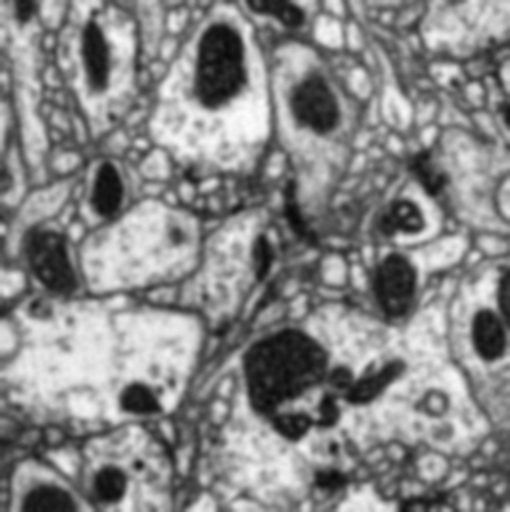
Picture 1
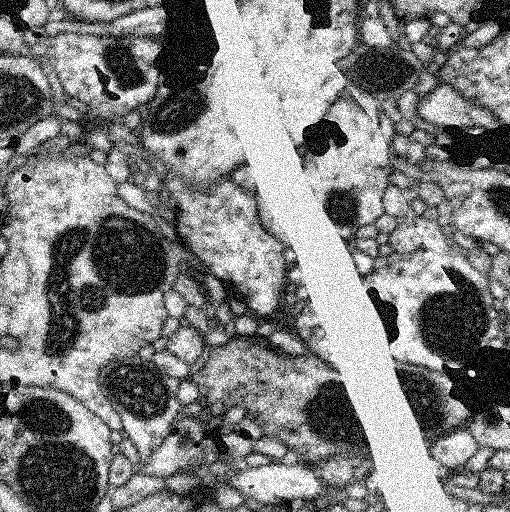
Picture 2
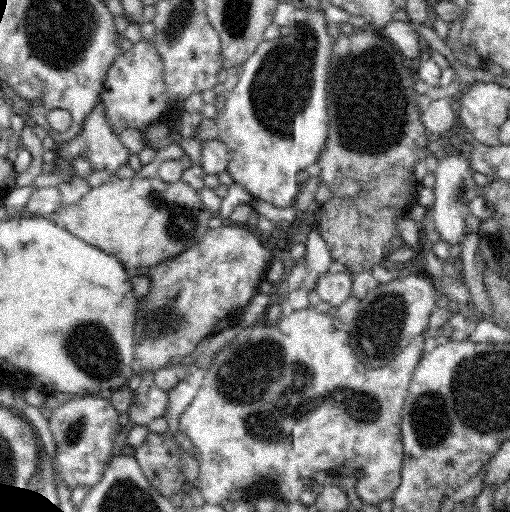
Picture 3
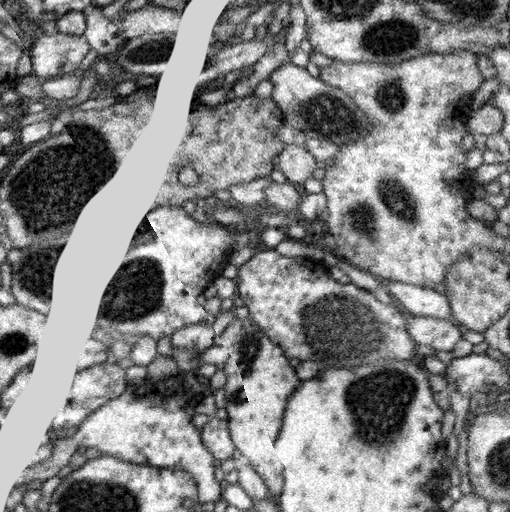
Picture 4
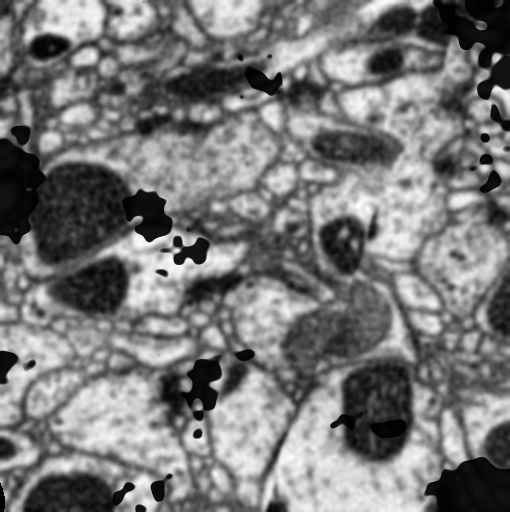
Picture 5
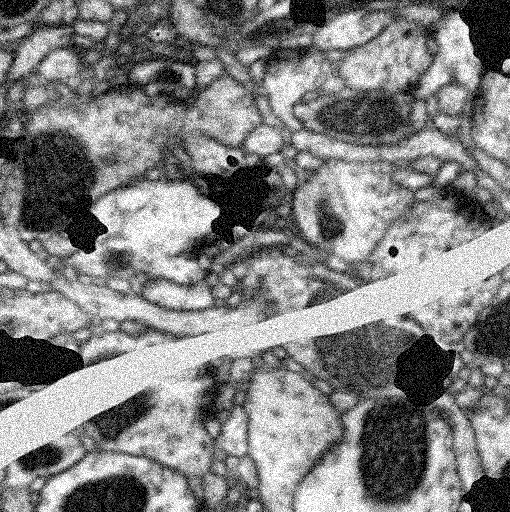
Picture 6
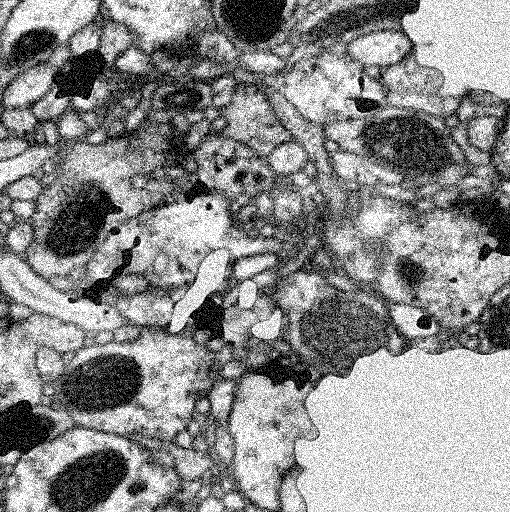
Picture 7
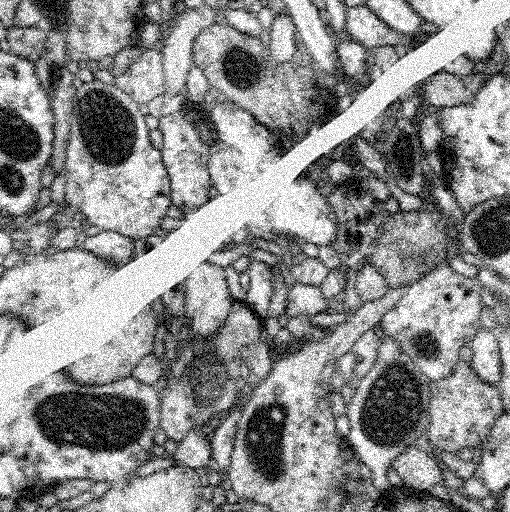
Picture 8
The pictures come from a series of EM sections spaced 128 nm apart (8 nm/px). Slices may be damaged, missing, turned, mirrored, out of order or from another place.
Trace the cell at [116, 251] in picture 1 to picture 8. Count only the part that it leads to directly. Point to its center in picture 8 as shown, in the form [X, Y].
[71, 300]

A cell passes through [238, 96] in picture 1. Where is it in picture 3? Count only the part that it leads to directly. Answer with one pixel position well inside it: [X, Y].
[273, 123]

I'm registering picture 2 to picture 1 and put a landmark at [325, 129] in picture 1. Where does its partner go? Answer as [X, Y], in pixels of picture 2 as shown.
[317, 412]

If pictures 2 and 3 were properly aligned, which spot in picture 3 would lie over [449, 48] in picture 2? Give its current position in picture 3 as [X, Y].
[36, 129]

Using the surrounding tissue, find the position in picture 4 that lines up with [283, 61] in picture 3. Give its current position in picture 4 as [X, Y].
[32, 280]

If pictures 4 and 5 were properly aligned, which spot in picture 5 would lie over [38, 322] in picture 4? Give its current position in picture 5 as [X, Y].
[44, 337]

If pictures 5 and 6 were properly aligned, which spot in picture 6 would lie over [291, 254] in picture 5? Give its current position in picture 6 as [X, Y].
[272, 217]

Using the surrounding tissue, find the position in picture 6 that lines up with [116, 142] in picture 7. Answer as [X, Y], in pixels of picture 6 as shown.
[89, 118]

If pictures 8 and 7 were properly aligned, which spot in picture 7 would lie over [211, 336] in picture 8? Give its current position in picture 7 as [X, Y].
[310, 321]

